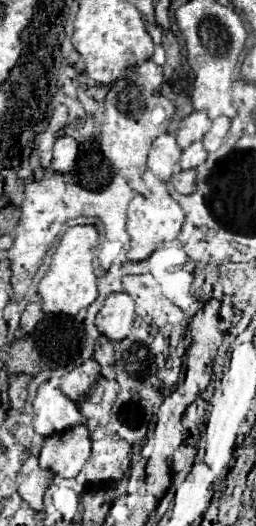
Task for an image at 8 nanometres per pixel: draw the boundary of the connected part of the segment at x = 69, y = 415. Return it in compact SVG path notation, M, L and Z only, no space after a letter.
M50 382L40 384L38 394L34 398L34 430L40 436L48 438L76 424L84 424L84 416L80 414L78 406L68 400L58 386L52 386Z

